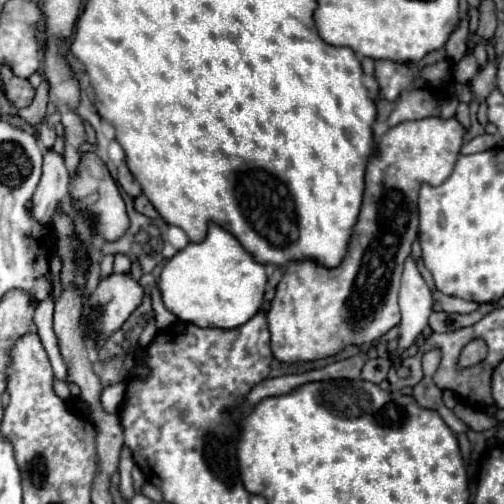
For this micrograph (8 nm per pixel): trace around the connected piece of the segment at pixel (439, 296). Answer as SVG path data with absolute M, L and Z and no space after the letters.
M432 291L432 297L448 313L468 313L468 311L476 311L476 307L478 307L472 301L464 301L464 299L458 299L458 297L450 297L450 295L444 295L440 291Z

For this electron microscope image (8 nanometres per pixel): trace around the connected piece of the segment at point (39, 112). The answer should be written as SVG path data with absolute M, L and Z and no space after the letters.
M40 69L40 75L42 75L42 83L40 83L40 87L36 89L34 101L30 103L30 107L18 111L18 115L20 115L28 125L32 125L32 127L36 127L36 129L38 129L38 125L40 125L40 123L44 121L44 117L46 117L46 105L48 105L48 99L50 99L50 97L48 97L48 81L46 81L42 69Z

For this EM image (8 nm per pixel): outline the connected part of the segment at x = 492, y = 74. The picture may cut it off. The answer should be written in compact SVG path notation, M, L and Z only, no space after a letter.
M488 63L484 69L480 69L480 73L470 81L474 95L484 101L490 91L496 87L496 63Z

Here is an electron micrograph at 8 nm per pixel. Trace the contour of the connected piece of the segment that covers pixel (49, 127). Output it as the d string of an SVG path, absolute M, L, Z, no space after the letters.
M46 119L46 121L44 121L42 125L40 125L40 145L42 145L44 149L52 149L54 141L56 141L56 131L54 131L54 123Z

